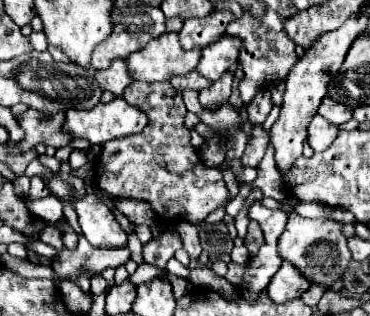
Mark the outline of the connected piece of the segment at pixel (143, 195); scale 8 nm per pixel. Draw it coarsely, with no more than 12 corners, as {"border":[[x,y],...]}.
{"border":[[131,82],[149,124],[105,142],[95,176],[201,222],[229,200],[185,128],[181,92]]}

